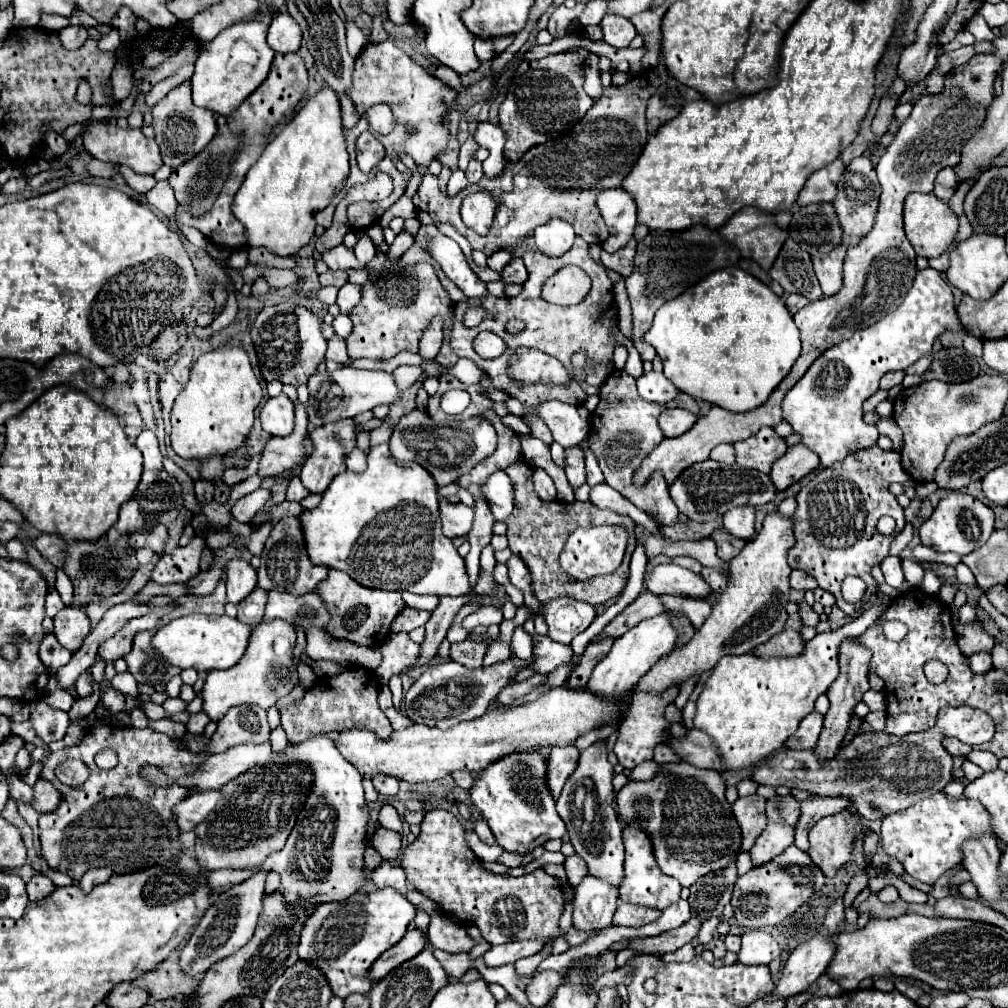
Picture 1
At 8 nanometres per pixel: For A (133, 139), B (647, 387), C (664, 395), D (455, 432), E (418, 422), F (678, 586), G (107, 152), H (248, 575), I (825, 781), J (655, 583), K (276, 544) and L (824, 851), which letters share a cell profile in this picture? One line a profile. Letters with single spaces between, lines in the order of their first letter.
A G
B C
D E
F J
H
I
K
L

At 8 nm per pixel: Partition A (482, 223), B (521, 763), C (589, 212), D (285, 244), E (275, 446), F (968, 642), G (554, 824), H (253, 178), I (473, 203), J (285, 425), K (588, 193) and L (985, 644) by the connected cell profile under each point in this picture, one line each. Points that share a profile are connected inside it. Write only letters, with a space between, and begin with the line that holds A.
A I
B G
C K
D H
E
F L
J

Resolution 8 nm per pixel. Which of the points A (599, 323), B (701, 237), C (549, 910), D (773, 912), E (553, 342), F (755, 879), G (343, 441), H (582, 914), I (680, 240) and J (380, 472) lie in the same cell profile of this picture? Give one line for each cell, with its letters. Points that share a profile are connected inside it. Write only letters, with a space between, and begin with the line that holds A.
A E
B I
C
D F
G
H
J

